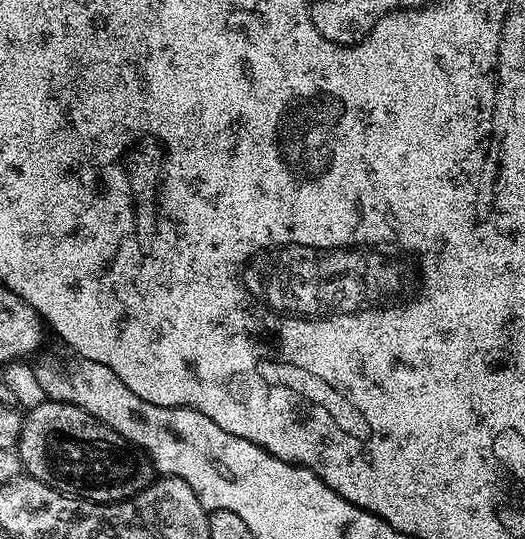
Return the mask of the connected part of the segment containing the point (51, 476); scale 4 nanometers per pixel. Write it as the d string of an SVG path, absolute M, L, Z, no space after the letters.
M46 400L39 407L26 411L17 453L22 469L30 477L41 480L62 494L87 498L90 502L123 502L126 498L141 493L153 481L151 459L139 447L127 442L125 436L121 436L107 423L99 422L80 406L68 402Z

